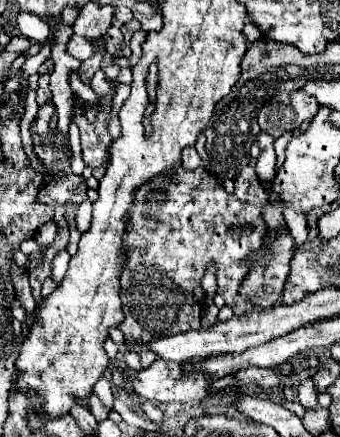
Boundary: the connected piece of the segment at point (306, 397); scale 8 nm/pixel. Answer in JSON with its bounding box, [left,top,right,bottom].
[297,378,319,410]

